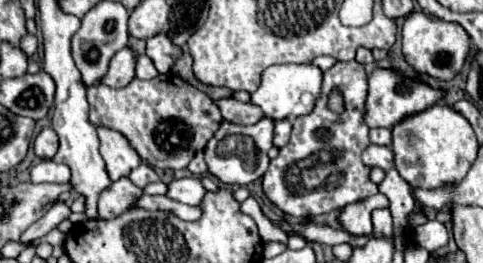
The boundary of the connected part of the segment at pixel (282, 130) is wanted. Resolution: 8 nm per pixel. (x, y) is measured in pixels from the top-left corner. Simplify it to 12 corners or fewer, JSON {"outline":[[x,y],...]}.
{"outline":[[288,118],[276,120],[274,146],[282,148],[290,138]]}

